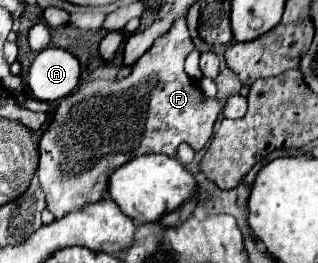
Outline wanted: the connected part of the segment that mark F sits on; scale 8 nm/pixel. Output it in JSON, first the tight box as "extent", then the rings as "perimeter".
{"extent":[38,16,222,218],"perimeter":[[[180,16],[174,20],[170,30],[162,34],[146,54],[138,58],[138,62],[132,66],[130,76],[114,82],[80,82],[80,86],[70,96],[62,98],[52,124],[40,140],[38,166],[38,178],[46,194],[48,210],[56,218],[70,214],[82,208],[84,204],[102,200],[102,194],[108,188],[108,178],[114,172],[114,168],[130,162],[136,156],[150,152],[174,156],[178,144],[182,142],[186,142],[194,152],[204,148],[204,144],[212,138],[212,128],[222,106],[216,98],[206,98],[198,84],[194,84],[194,80],[190,80],[184,72],[184,60],[192,50],[194,44],[188,36],[186,16]]]}

